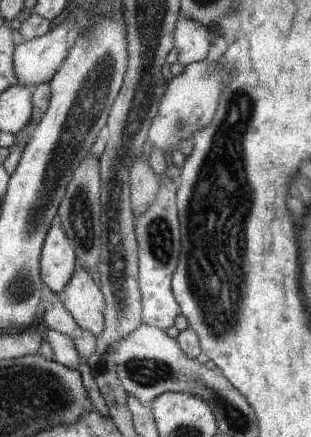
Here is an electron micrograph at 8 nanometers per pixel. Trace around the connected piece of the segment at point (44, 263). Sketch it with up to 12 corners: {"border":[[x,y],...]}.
{"border":[[57,221],[45,236],[40,268],[58,296],[78,268],[74,247]]}

